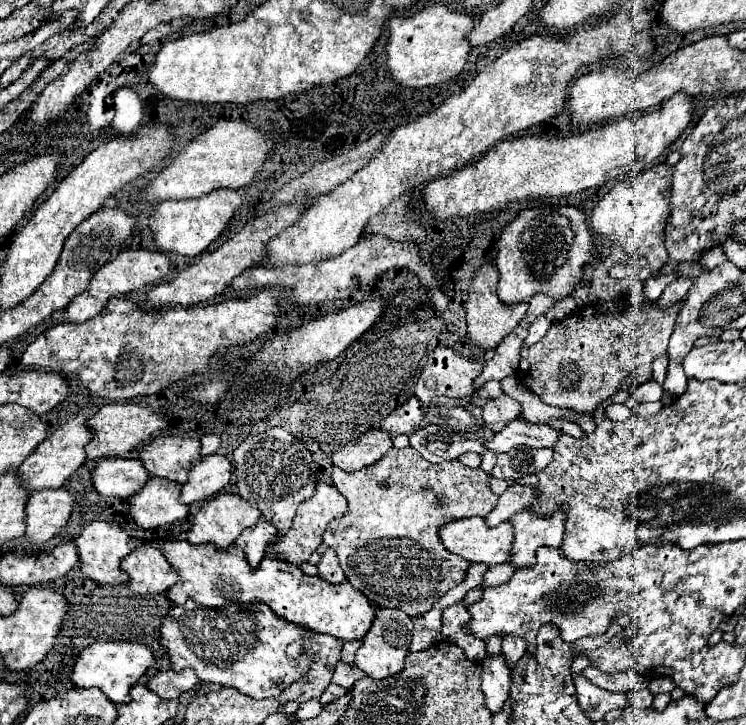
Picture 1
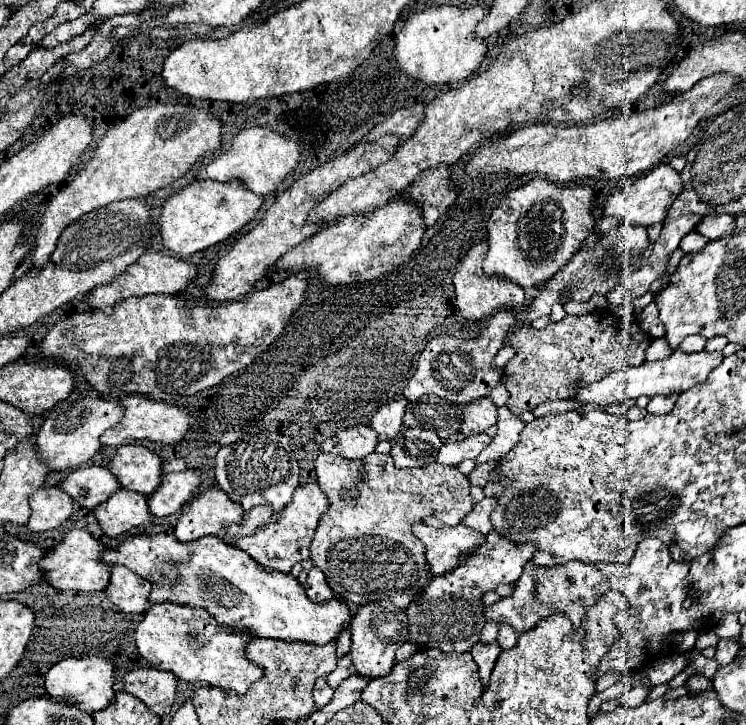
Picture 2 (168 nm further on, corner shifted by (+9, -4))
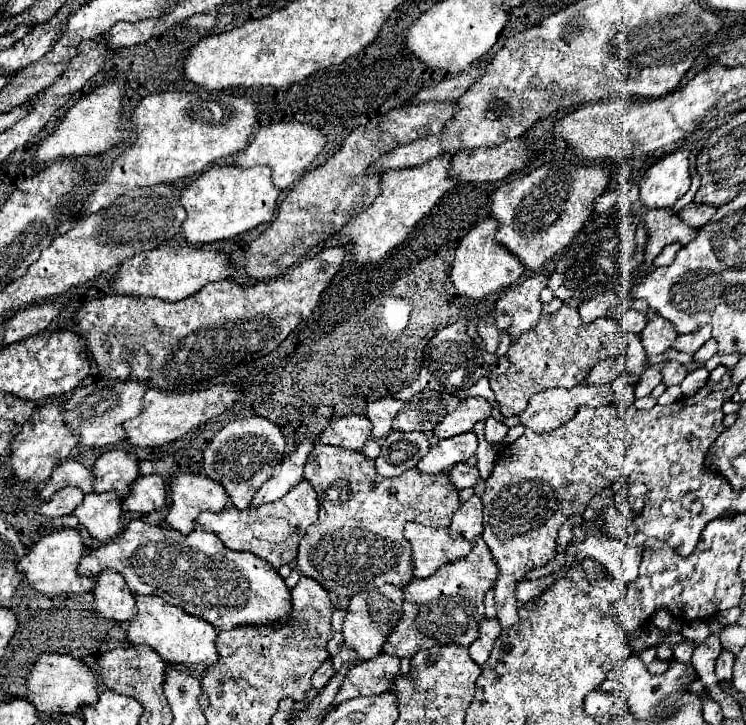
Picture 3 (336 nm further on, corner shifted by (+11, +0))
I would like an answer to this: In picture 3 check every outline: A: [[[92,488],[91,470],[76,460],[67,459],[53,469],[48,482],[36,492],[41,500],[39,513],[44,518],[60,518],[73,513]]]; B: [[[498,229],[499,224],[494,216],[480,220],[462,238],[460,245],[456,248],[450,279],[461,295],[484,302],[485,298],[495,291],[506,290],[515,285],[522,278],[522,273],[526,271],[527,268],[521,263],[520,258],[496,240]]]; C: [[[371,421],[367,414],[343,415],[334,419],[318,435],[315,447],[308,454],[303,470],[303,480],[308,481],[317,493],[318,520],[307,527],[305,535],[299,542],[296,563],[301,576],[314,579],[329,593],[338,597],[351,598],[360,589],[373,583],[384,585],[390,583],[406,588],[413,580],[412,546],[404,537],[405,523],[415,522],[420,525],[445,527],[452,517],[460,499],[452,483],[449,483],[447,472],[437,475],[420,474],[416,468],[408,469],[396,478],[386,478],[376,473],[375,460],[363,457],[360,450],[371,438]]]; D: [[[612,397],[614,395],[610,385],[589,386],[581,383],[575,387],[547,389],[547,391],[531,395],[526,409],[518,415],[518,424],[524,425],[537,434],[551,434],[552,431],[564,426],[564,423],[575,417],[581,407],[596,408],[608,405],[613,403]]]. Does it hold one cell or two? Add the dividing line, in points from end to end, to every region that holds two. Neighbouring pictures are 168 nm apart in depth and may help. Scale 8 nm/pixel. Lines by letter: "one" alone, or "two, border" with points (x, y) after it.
A: two, border (84, 494), (77, 486), (66, 485), (60, 488), (48, 500), (41, 502)
B: one
C: two, border (316, 443), (349, 448), (359, 452)
D: one

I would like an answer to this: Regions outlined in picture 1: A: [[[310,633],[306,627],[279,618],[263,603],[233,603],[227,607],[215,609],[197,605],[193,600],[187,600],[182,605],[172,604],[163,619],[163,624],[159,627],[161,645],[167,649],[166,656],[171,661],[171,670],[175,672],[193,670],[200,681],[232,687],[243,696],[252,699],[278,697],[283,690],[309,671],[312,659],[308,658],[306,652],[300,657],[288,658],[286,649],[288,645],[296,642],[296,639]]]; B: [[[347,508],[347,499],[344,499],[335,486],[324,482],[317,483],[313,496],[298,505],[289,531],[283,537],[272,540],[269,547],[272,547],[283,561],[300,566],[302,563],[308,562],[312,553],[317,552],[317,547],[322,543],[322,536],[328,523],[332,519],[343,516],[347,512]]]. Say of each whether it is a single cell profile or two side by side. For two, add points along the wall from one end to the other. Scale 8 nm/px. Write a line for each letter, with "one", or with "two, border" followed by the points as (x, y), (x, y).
A: one
B: one

